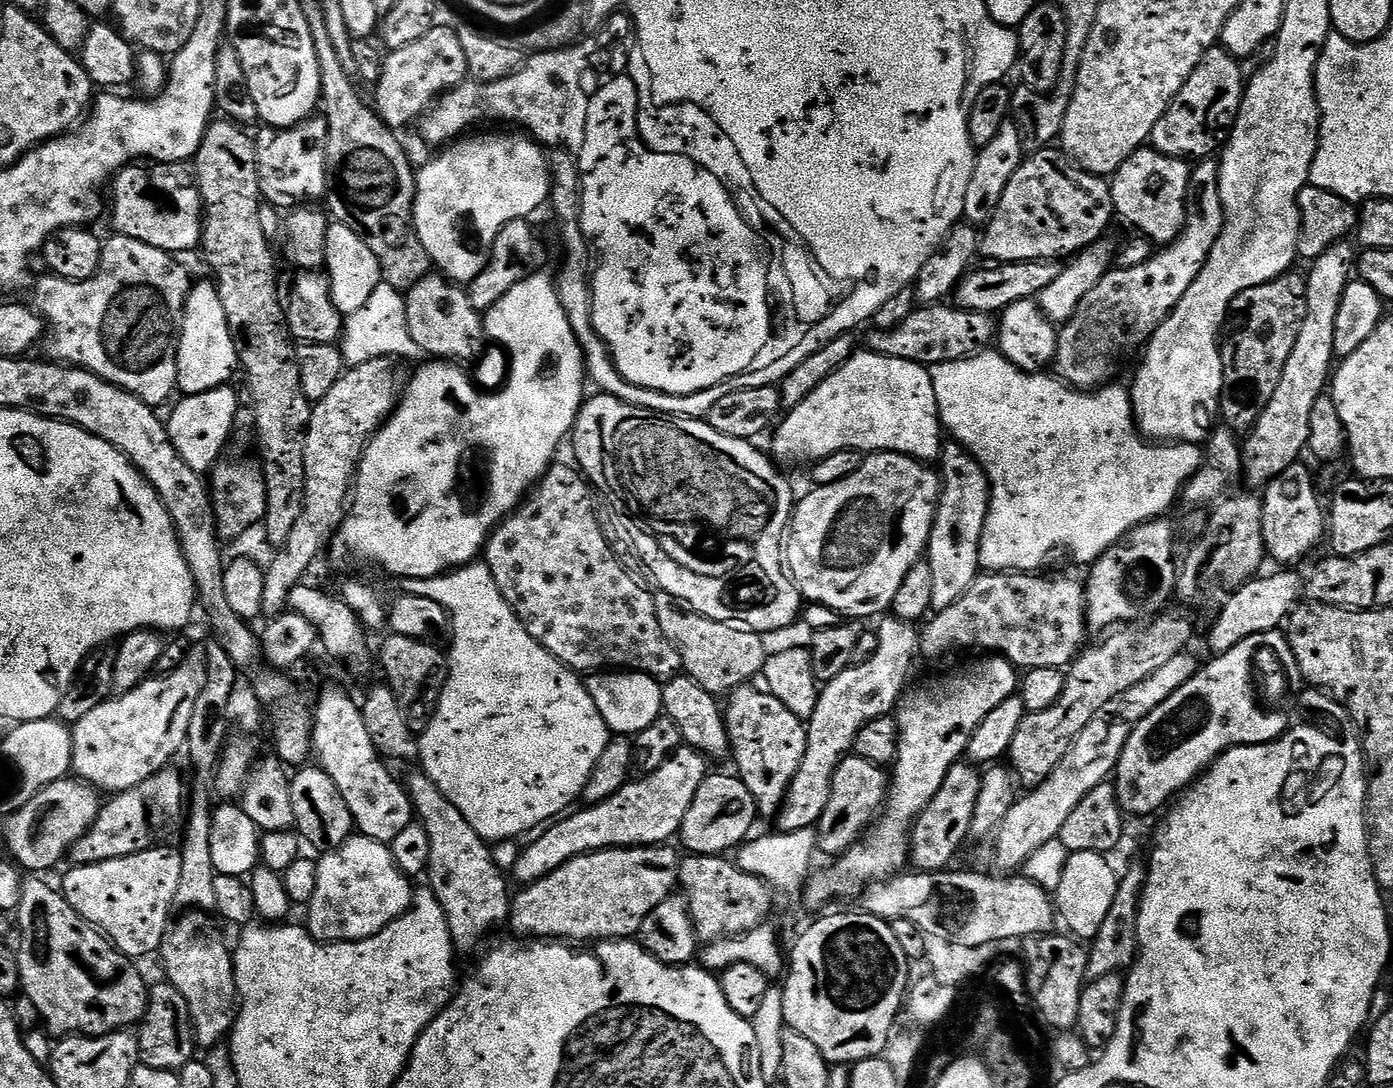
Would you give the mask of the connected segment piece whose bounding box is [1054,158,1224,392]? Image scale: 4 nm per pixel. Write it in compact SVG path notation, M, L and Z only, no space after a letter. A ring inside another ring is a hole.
M1204 158L1197 164L1200 165L1192 168L1192 177L1188 183L1188 213L1179 238L1172 244L1161 247L1150 259L1142 262L1142 266L1113 267L1109 270L1102 282L1098 282L1098 286L1094 286L1094 290L1090 290L1090 294L1082 298L1078 310L1059 329L1054 372L1064 383L1081 392L1091 392L1113 383L1120 372L1120 360L1126 359L1135 348L1143 349L1147 345L1158 326L1162 326L1162 322L1166 322L1178 302L1182 302L1182 294L1186 294L1186 290L1190 290L1190 286L1198 278L1201 267L1210 258L1210 250L1214 250L1224 229L1224 207L1220 197L1219 163L1215 159Z

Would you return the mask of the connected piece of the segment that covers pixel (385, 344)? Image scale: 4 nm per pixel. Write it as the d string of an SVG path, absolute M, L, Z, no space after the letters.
M383 280L375 287L366 305L361 310L347 317L343 325L343 334L340 338L340 349L347 367L362 365L379 359L385 359L394 354L406 358L418 359L423 355L418 342L410 337L409 327L406 325L405 295L397 291Z

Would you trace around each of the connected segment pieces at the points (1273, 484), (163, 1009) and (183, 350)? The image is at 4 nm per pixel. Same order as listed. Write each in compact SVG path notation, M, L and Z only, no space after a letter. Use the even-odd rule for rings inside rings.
M1304 462L1291 464L1278 478L1274 478L1263 489L1262 499L1264 509L1262 510L1262 538L1264 539L1264 551L1269 557L1277 560L1277 565L1292 566L1295 560L1300 560L1319 540L1323 541L1326 536L1326 508L1320 505L1316 497L1316 484L1312 481L1312 472L1304 465Z
M167 982L153 983L149 987L148 1008L144 1012L144 1019L138 1025L138 1035L140 1058L145 1068L176 1072L185 1068L198 1052L186 998L182 998L182 994L178 994L176 987Z
M197 283L188 294L184 307L184 326L180 334L180 349L176 363L176 383L184 396L202 394L206 390L223 388L238 372L236 342L226 322L226 310L215 283Z

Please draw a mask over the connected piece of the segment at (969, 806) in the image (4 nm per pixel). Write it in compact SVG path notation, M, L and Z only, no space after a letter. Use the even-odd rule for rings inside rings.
M958 762L950 766L938 794L930 798L930 806L914 822L912 837L908 839L910 864L918 872L942 872L960 852L964 839L972 836L974 806L978 806L978 794L982 794L982 772L971 762Z

